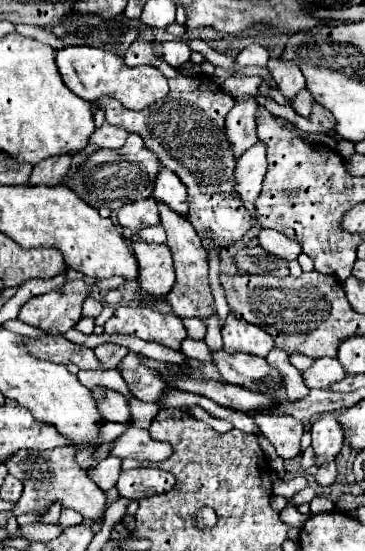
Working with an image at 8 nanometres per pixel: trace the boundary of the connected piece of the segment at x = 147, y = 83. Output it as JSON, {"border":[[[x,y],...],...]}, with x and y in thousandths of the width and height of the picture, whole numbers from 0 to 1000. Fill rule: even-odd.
{"border":[[[175,85],[153,93],[153,118],[170,136],[181,158],[225,176],[241,187],[263,187],[274,176],[296,172],[323,180],[345,198],[400,198],[405,191],[438,183],[460,169],[460,147],[438,132],[438,125],[389,118],[389,122],[351,122],[340,107],[263,85]]]}

